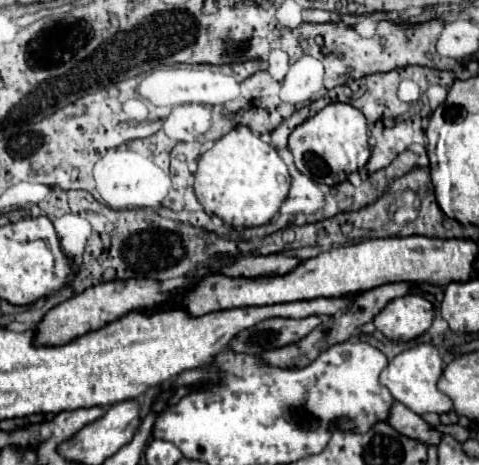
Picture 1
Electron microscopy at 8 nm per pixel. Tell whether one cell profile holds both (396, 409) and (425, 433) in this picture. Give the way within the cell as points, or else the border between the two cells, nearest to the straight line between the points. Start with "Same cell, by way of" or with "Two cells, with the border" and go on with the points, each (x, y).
Same cell, by way of (419, 429)

